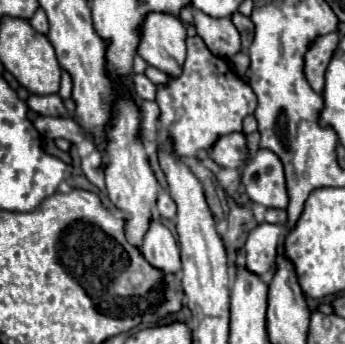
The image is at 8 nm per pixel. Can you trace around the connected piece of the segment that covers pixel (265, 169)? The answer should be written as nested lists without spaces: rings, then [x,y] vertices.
[[[258,149],[258,153],[244,165],[242,187],[246,197],[258,205],[274,209],[286,209],[288,205],[284,169],[270,149]]]

